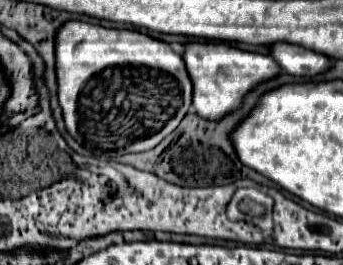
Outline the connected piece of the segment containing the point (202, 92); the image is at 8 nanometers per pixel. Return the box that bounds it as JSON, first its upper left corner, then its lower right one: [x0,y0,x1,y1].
[183,42,281,118]

